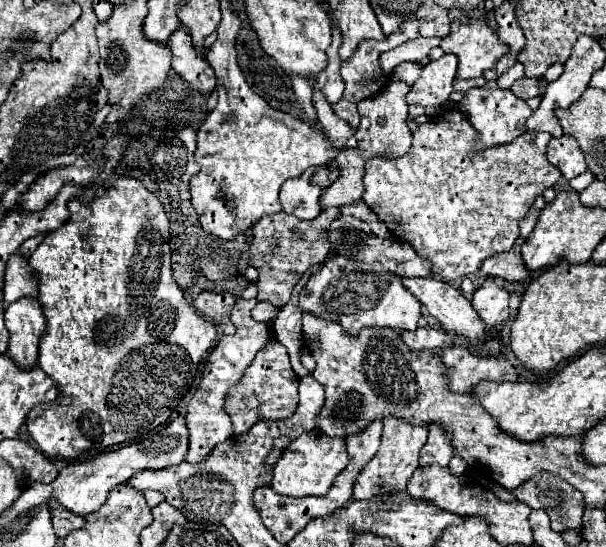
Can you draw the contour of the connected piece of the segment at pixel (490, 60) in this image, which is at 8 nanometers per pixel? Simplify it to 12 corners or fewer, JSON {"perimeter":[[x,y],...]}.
{"perimeter":[[451,22],[441,48],[459,58],[457,78],[479,78],[509,52],[487,24]]}

